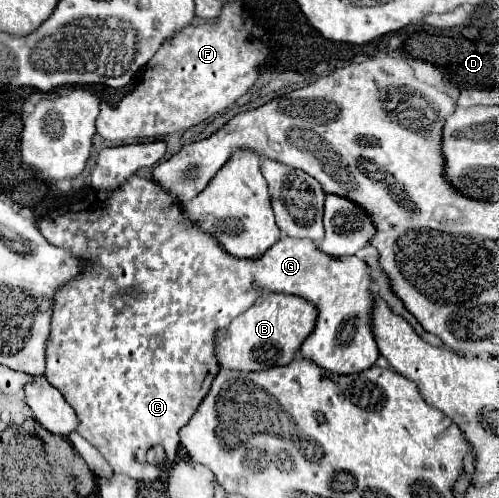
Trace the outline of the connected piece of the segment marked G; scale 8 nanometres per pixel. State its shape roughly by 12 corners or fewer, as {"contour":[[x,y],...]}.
{"contour":[[285,235],[257,289],[315,305],[303,357],[335,375],[375,365],[375,295],[361,257]]}

